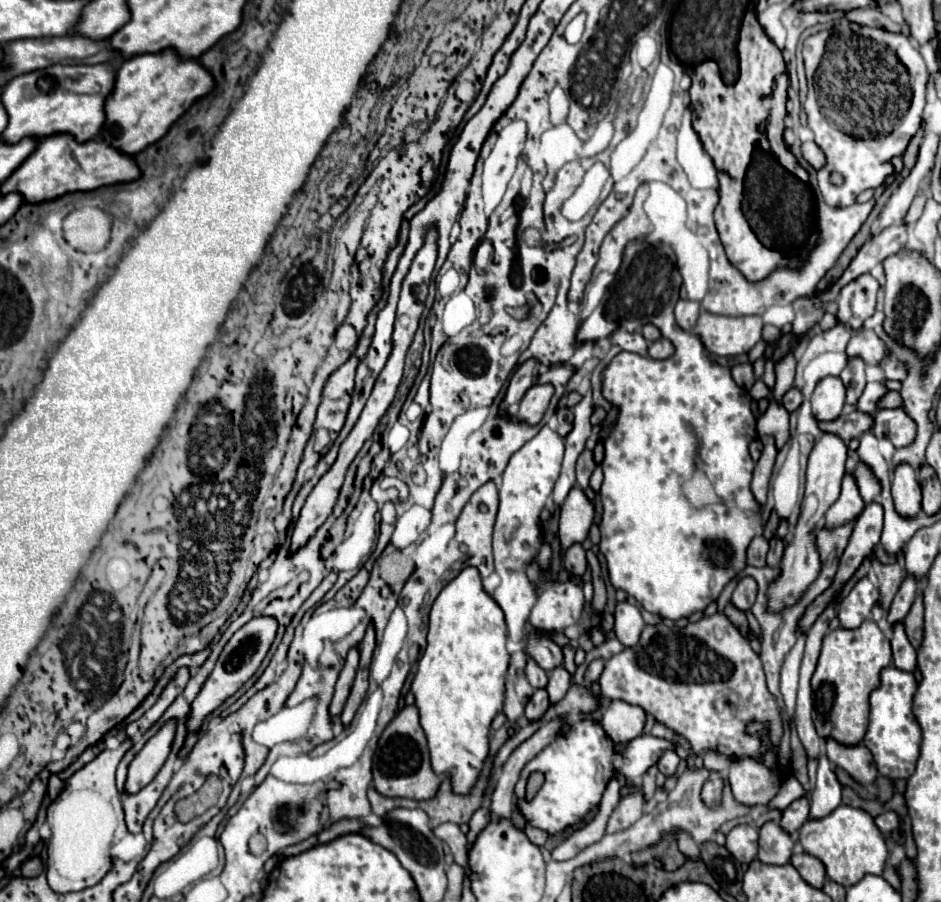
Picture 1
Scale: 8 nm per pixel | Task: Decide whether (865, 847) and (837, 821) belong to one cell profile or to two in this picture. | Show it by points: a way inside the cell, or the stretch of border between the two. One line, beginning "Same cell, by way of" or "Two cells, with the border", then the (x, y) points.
Same cell, by way of (852, 836)

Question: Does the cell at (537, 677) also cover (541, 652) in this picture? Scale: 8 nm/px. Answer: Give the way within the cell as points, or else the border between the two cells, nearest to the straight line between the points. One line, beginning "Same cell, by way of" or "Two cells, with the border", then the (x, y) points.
Two cells, with the border (528, 656), (531, 656), (538, 663), (538, 666), (540, 666), (540, 668), (543, 668), (547, 673), (549, 673)

